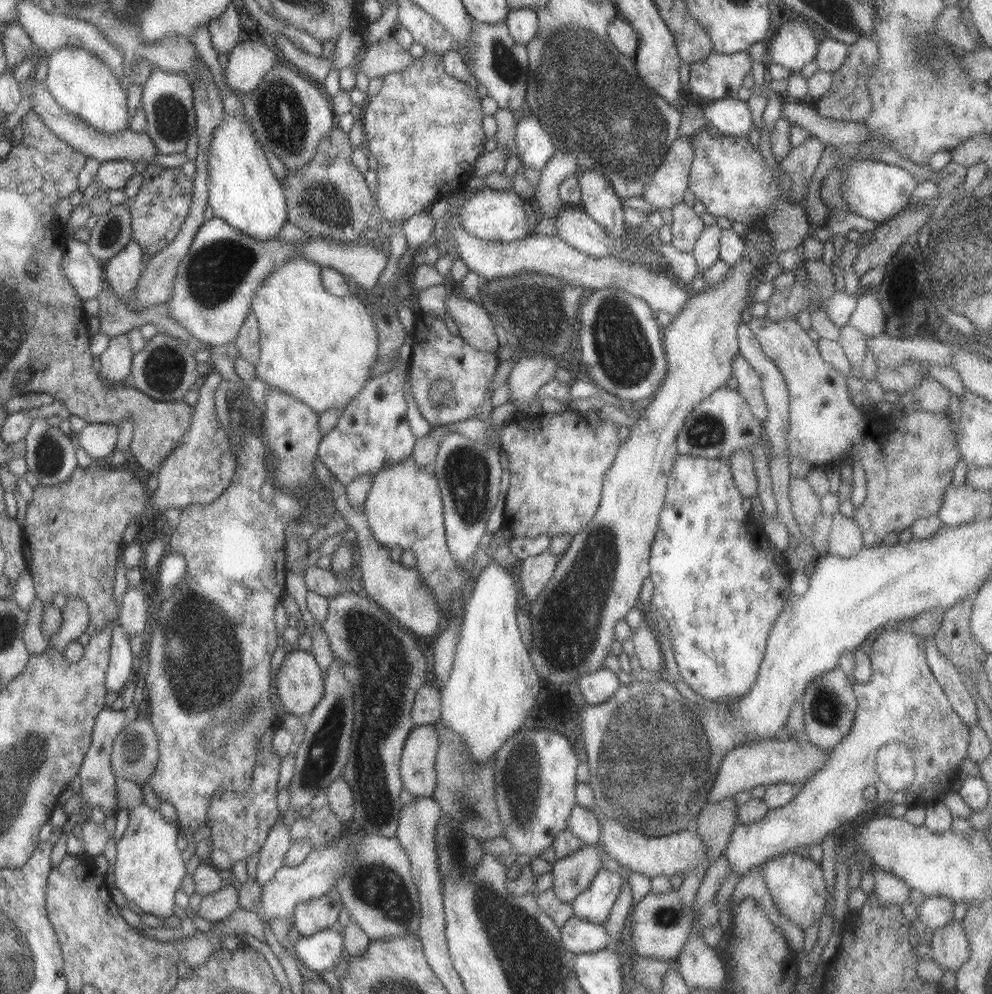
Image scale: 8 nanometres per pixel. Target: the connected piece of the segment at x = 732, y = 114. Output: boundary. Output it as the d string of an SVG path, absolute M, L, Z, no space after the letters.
M735 96L704 103L700 108L706 122L719 136L748 138L752 128L748 105L749 102Z

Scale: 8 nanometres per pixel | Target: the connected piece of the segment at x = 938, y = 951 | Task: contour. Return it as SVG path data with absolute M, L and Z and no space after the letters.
M951 920L935 929L927 944L931 946L929 958L942 971L955 972L967 961L968 943L959 921Z

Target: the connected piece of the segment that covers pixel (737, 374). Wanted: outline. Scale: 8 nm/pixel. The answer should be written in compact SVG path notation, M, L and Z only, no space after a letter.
M739 354L733 356L731 368L732 377L737 381L736 391L744 398L749 412L760 424L765 423L767 412L760 390L759 376Z

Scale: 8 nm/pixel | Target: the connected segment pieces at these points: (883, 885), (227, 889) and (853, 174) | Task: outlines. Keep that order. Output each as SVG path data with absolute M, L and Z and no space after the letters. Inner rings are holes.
M875 869L873 872L873 896L879 904L893 904L901 908L903 903L911 902L911 890L896 876Z
M227 885L203 895L198 906L195 914L211 923L227 918L238 907L237 886Z
M861 160L861 162L849 164L841 172L841 197L849 212L881 223L910 205L909 197L917 182L919 180L913 178L903 168L875 160Z

